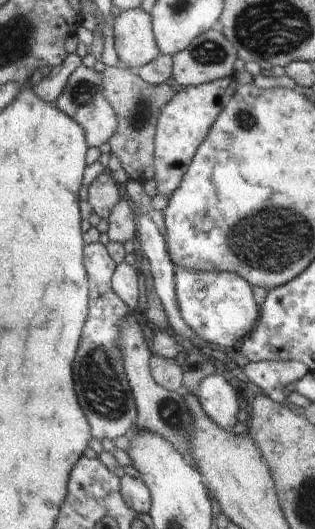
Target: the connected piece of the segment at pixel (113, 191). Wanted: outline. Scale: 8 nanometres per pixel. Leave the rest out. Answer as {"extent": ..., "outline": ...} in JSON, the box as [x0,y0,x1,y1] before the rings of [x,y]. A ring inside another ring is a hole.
{"extent":[88,170,120,219],"outline":[[[105,170],[100,174],[92,184],[88,187],[88,203],[93,209],[93,212],[100,219],[108,219],[111,217],[111,211],[115,209],[116,202],[120,200],[120,192],[116,182],[108,176],[113,174],[110,170]]]}

